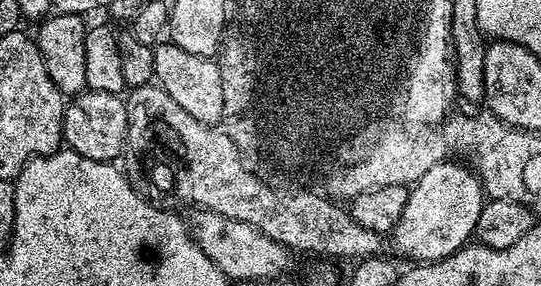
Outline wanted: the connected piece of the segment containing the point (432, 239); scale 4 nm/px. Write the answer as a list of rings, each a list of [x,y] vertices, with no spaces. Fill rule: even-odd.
[[[458,160],[437,162],[409,191],[402,219],[392,231],[394,246],[404,257],[418,264],[438,262],[471,241],[484,203],[482,183],[473,170]]]

